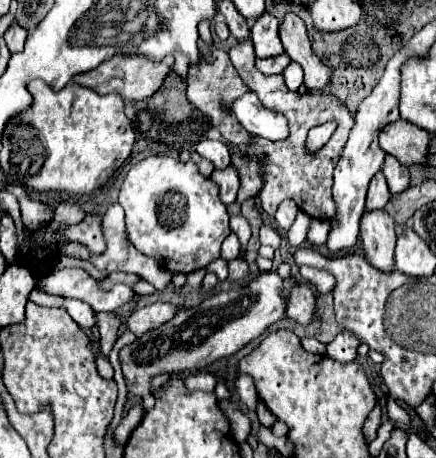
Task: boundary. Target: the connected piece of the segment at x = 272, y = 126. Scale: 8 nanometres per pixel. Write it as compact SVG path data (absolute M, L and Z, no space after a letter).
M246 92L232 102L232 112L238 122L250 132L268 140L288 137L288 121L283 114L266 110L254 92Z

